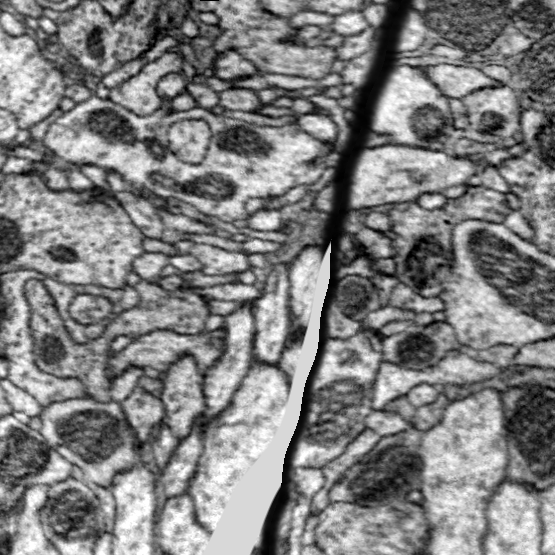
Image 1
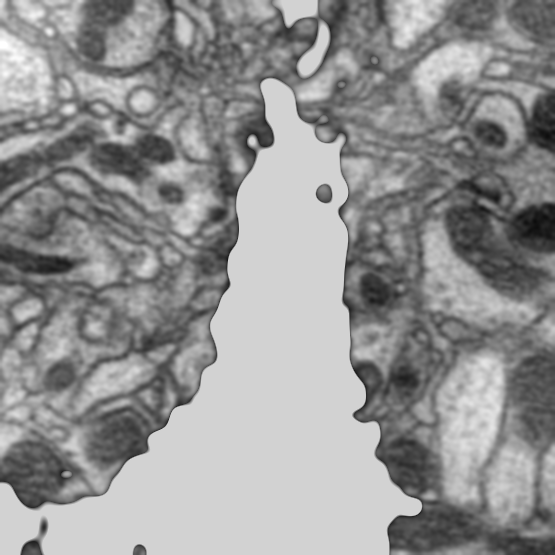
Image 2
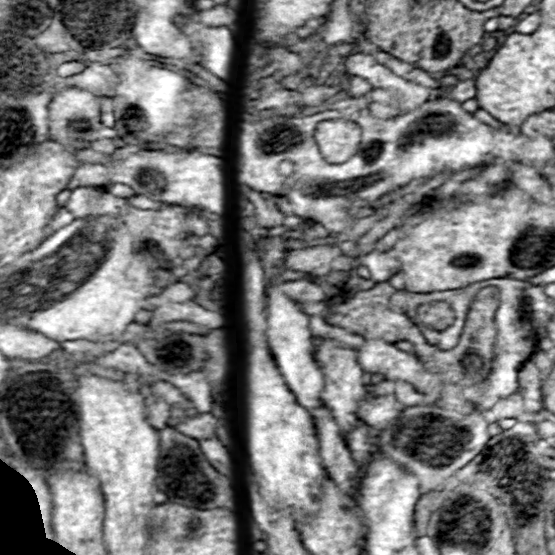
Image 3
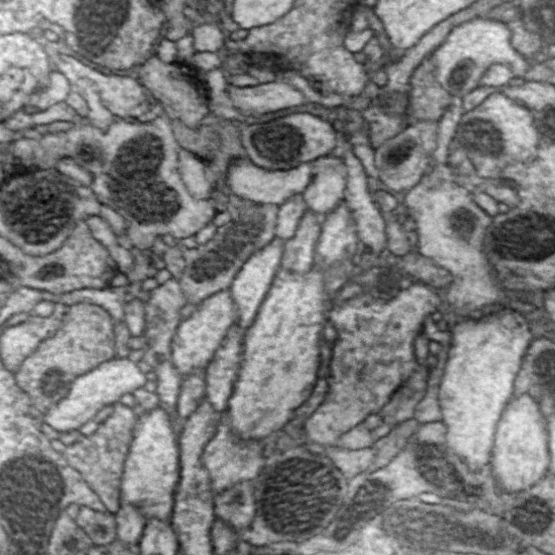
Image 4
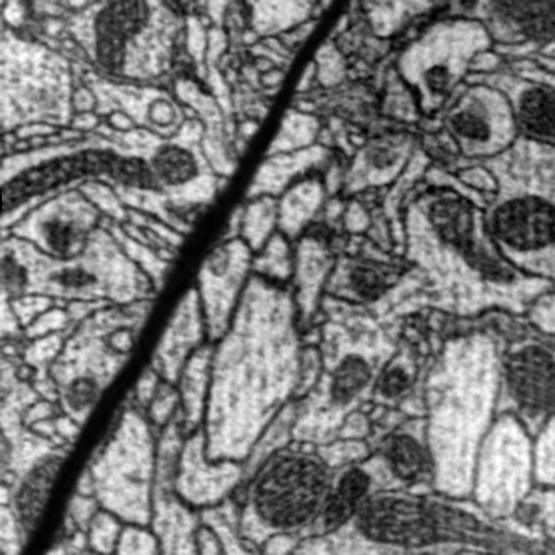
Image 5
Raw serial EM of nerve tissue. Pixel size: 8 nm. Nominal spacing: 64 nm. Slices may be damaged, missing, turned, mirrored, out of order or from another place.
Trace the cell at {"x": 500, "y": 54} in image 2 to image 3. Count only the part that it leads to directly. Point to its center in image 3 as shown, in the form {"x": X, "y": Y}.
{"x": 102, "y": 55}

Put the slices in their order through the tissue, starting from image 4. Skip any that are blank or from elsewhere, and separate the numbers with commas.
4, 5, 2, 3, 1

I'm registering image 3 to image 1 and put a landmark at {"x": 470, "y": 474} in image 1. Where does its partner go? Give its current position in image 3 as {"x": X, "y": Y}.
{"x": 118, "y": 472}

